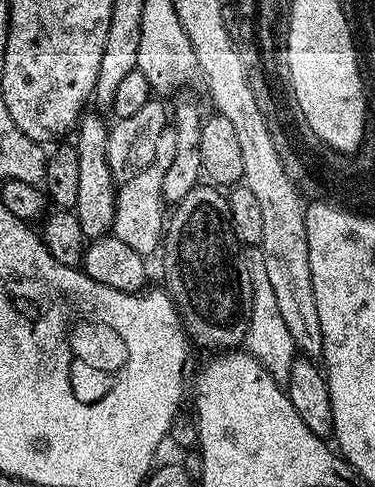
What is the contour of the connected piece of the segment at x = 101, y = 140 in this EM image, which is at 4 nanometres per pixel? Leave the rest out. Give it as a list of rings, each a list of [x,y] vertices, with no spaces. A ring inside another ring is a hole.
[[[85,112],[74,130],[74,144],[78,151],[78,199],[74,212],[88,239],[107,237],[112,233],[118,188],[118,182],[110,175],[110,163],[106,159],[109,122],[104,122],[98,114],[92,112]]]

